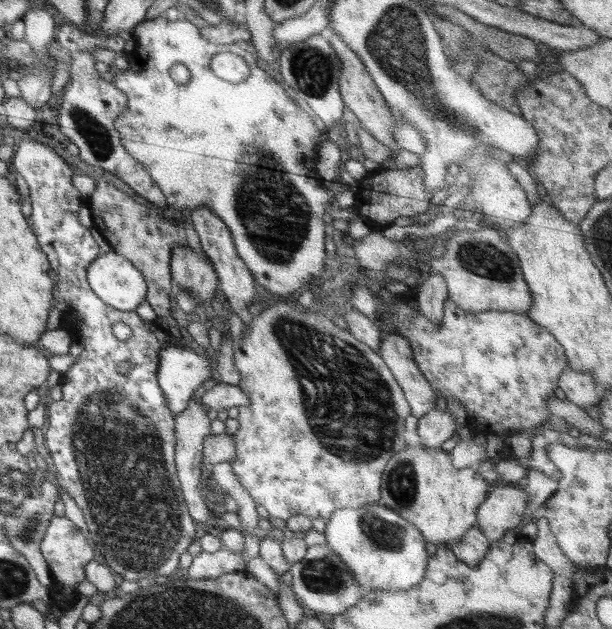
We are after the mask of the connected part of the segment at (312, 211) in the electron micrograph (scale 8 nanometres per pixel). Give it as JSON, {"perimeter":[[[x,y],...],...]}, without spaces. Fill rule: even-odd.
{"perimeter":[[[158,17],[151,21],[142,21],[135,28],[135,37],[137,38],[136,48],[130,52],[128,56],[130,60],[129,67],[122,75],[115,75],[112,78],[112,85],[116,89],[125,92],[129,99],[128,107],[122,111],[122,114],[114,119],[114,126],[118,131],[119,137],[123,149],[132,157],[135,158],[150,175],[151,180],[155,182],[155,185],[164,193],[165,199],[169,206],[173,206],[176,210],[196,210],[201,206],[205,206],[210,209],[225,225],[232,235],[234,246],[238,256],[242,259],[242,262],[248,267],[248,270],[253,274],[255,282],[258,284],[259,289],[264,288],[271,294],[277,294],[278,296],[289,296],[295,292],[302,292],[306,289],[311,289],[312,284],[318,283],[320,273],[322,270],[329,268],[329,261],[324,249],[324,216],[327,202],[334,204],[334,196],[330,191],[322,185],[322,179],[318,172],[315,170],[318,160],[318,146],[322,138],[323,128],[316,121],[314,116],[298,102],[292,95],[292,93],[286,89],[285,86],[279,80],[276,80],[272,74],[270,74],[263,65],[259,63],[257,58],[255,47],[249,41],[236,41],[232,44],[214,44],[208,42],[206,39],[200,36],[198,27],[187,19],[169,20],[166,18]],[[222,51],[239,54],[250,67],[250,74],[246,80],[239,84],[231,84],[218,78],[212,70],[210,70],[210,63],[212,57]],[[174,64],[184,64],[190,71],[190,81],[187,84],[176,84],[168,70],[174,66]]]}

